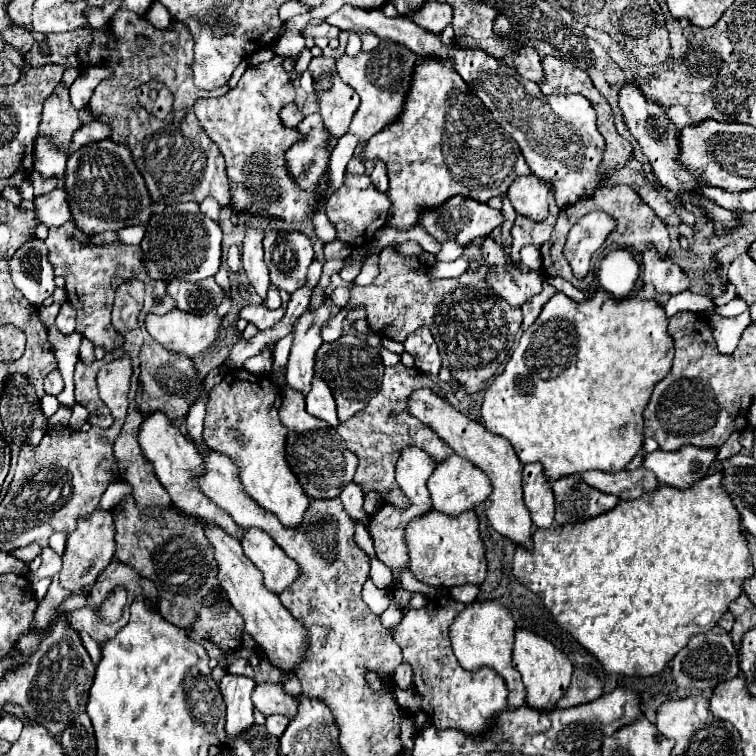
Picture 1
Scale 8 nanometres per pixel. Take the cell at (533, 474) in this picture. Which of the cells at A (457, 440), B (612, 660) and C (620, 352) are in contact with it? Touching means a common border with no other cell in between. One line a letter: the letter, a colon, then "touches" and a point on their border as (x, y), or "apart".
A: touches (523, 498)
B: touches (544, 528)
C: touches (542, 468)

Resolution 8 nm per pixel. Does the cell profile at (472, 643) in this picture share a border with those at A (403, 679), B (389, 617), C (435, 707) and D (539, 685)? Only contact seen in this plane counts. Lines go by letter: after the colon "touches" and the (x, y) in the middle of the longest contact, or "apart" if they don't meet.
A: apart
B: apart
C: touches (480, 667)
D: touches (517, 669)

